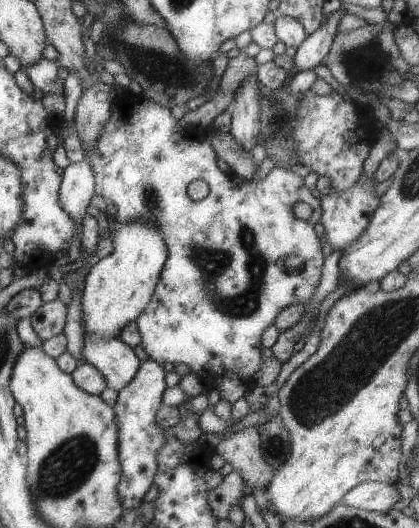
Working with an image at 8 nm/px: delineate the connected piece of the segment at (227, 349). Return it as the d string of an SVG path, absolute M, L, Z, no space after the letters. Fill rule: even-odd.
M127 88L123 89L120 95L117 95L113 99L113 103L111 103L111 108L109 109L109 117L103 123L103 127L99 131L99 137L95 139L95 143L89 147L89 151L87 151L87 155L84 157L94 176L94 193L95 195L101 196L108 203L116 221L125 221L127 223L129 219L131 221L139 221L139 219L145 217L145 221L151 221L161 231L163 241L165 241L165 246L167 247L167 259L163 265L157 284L153 289L151 299L147 301L147 305L143 307L143 311L134 320L137 325L137 331L139 331L140 346L143 351L149 357L149 360L157 361L159 364L171 363L175 365L183 363L205 383L207 389L217 388L220 390L219 398L225 399L225 401L233 404L237 399L243 397L252 387L251 375L257 371L257 367L259 367L259 363L263 359L261 357L262 348L259 343L261 333L271 323L274 323L277 313L281 309L285 309L287 305L304 305L307 303L312 297L312 293L317 285L319 285L324 259L323 253L321 253L321 241L315 235L313 227L319 222L321 209L319 207L319 195L307 189L303 185L303 178L296 175L290 169L274 167L261 181L254 183L252 181L237 180L234 176L226 176L219 171L215 163L217 159L217 155L211 149L207 138L201 139L197 137L193 139L191 135L184 135L182 128L171 117L170 109L163 107L163 105L157 105L155 101L149 101L143 95L134 95ZM197 179L203 180L209 186L209 193L201 201L191 200L186 193L187 185ZM299 201L307 204L311 208L311 217L306 221L297 219L293 215L292 207L294 203L299 203Z

